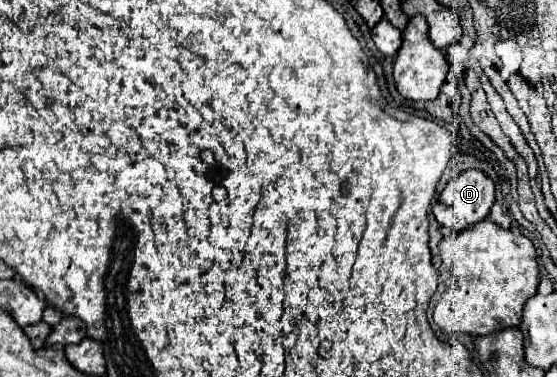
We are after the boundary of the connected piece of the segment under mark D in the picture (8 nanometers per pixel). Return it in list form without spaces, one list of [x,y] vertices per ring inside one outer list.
[[[466,170],[448,182],[444,192],[440,194],[440,200],[444,206],[434,206],[434,216],[440,222],[440,226],[450,228],[452,232],[462,232],[466,228],[474,226],[476,222],[482,222],[488,216],[488,212],[496,200],[494,182],[480,170]]]

